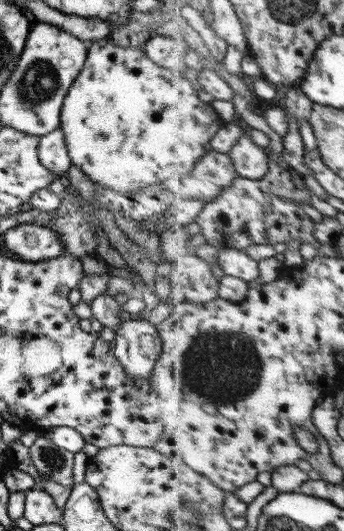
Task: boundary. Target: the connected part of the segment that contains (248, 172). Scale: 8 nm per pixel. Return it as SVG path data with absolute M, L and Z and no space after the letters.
M250 132L244 134L236 147L229 153L234 159L234 165L240 173L241 179L261 180L271 171L270 154L267 149L258 145Z

